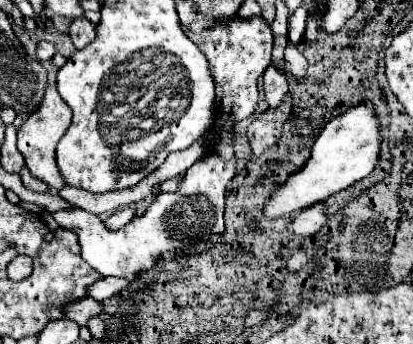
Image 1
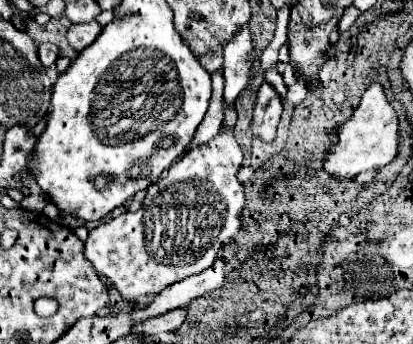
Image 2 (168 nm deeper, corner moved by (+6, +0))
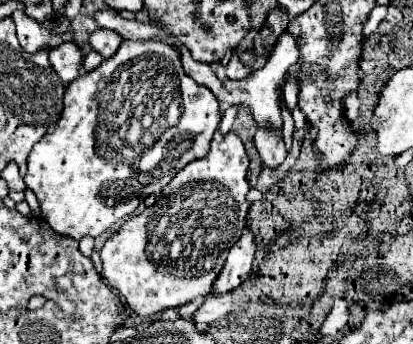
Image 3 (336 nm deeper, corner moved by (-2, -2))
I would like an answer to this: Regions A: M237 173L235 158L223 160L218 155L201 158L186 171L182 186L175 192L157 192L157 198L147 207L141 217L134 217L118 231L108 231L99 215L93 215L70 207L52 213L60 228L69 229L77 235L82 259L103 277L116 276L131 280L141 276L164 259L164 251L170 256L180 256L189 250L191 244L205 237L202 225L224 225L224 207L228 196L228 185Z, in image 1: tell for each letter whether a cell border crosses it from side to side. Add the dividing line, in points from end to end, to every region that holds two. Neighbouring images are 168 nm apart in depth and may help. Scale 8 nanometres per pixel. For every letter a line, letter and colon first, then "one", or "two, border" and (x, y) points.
A: one

